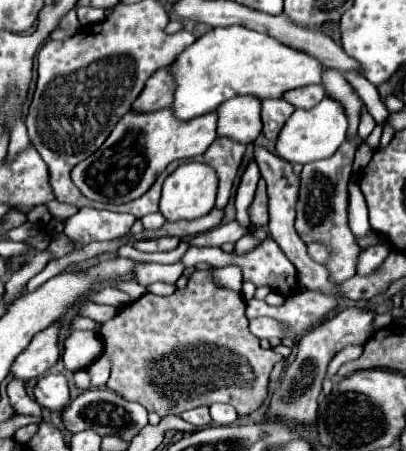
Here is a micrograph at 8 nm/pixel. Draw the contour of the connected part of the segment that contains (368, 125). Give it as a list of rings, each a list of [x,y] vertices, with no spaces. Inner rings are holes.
[[[362,106],[362,112],[360,112],[360,126],[358,126],[358,136],[360,136],[362,140],[366,140],[368,134],[374,130],[374,126],[376,126],[374,118],[372,118],[370,112],[366,110],[366,106]]]

